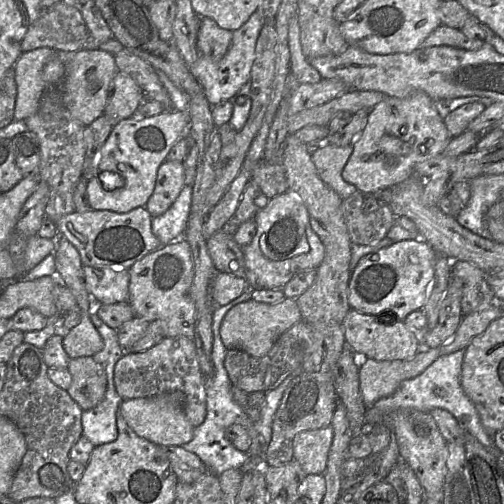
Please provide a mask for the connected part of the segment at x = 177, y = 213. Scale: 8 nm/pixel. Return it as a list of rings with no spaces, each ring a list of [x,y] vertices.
[[[185,185],[172,204],[162,215],[152,217],[152,232],[166,245],[180,239],[185,230],[191,209],[192,187]]]

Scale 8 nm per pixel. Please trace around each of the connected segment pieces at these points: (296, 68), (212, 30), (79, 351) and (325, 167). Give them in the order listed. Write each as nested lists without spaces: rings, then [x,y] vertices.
[[[297,14],[289,21],[287,43],[290,54],[290,74],[296,78],[299,84],[319,82],[322,78],[321,75],[309,64],[309,60],[302,52]]]
[[[201,18],[196,41],[199,56],[219,60],[226,54],[231,40],[232,31],[221,28],[210,18]]]
[[[80,313],[79,324],[63,337],[63,347],[68,356],[73,358],[93,356],[103,348],[103,340],[91,321],[88,313]]]
[[[323,143],[314,153],[310,154],[321,180],[342,199],[348,198],[357,191],[353,184],[346,182],[342,177],[342,170],[352,151],[352,144],[337,147]]]

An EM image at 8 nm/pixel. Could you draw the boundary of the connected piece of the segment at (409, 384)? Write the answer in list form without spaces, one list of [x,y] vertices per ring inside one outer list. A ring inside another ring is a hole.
[[[458,350],[440,356],[420,375],[403,381],[392,395],[378,400],[373,407],[382,413],[408,408],[425,412],[435,408],[447,410],[461,423],[466,432],[474,435],[483,446],[495,450],[492,435],[483,427],[474,403],[465,394],[460,383],[464,355],[465,350]]]

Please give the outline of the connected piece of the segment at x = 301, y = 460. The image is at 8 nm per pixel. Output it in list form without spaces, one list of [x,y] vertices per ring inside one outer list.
[[[331,425],[298,433],[293,439],[293,460],[297,461],[306,474],[323,474],[327,467],[328,453],[333,440]]]

